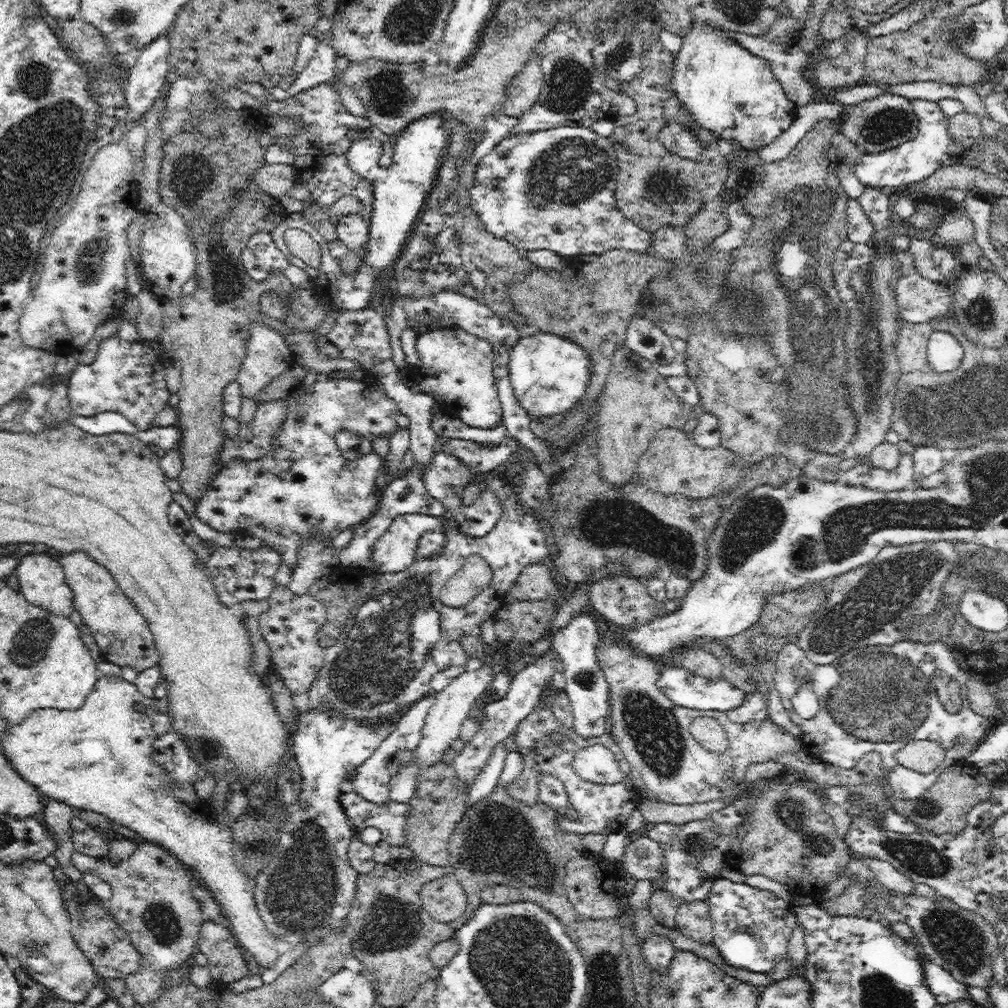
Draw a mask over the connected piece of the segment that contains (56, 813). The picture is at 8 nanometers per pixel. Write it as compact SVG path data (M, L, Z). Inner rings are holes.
M48 798L46 806L43 806L40 818L45 828L52 833L54 841L56 841L56 852L53 855L57 858L66 880L76 882L83 880L83 874L71 861L71 856L75 852L74 832L71 828L73 812L72 806L54 800L54 798Z

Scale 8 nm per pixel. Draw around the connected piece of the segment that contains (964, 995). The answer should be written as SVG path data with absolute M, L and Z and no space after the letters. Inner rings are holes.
M924 956L920 959L924 967L924 980L928 981L928 989L936 998L936 1002L947 1005L962 999L969 999L968 989L964 983L958 982L948 970L944 970L943 966L930 962Z

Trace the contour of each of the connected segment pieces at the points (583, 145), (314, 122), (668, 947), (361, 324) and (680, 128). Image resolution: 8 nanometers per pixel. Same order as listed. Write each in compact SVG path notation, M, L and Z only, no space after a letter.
M558 126L512 134L478 161L469 196L471 209L489 233L507 240L519 250L554 250L562 256L580 255L586 259L614 248L643 255L652 246L652 234L642 230L616 206L614 194L618 174L619 162L613 144L592 128Z
M326 82L312 86L298 95L292 95L286 101L272 100L268 102L266 112L267 114L278 114L280 117L290 117L304 123L304 130L300 134L278 136L275 142L294 153L292 168L295 183L302 183L310 189L308 203L328 207L345 194L361 200L362 211L345 215L331 222L336 223L338 238L347 244L349 250L364 256L366 244L368 244L370 220L372 220L373 184L350 168L346 150L352 146L353 142L360 138L374 137L380 133L380 130L376 128L370 118L356 117L348 112L341 103L339 92L333 88L331 83Z
M652 934L641 944L641 957L646 960L651 972L664 974L664 970L672 964L674 954L676 948L667 936Z
M369 307L357 311L342 311L337 316L337 322L332 331L328 335L316 338L318 350L324 357L355 360L366 372L372 372L374 366L392 361L386 320L376 312L376 309Z
M678 122L666 124L658 132L658 141L668 149L682 158L697 159L702 152L704 138L695 135L694 131Z

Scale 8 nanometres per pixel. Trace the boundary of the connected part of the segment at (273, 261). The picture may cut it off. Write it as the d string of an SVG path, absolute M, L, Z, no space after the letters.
M259 231L252 234L242 249L240 261L246 274L257 282L270 276L272 270L284 271L290 266L290 261L276 247L270 232Z

